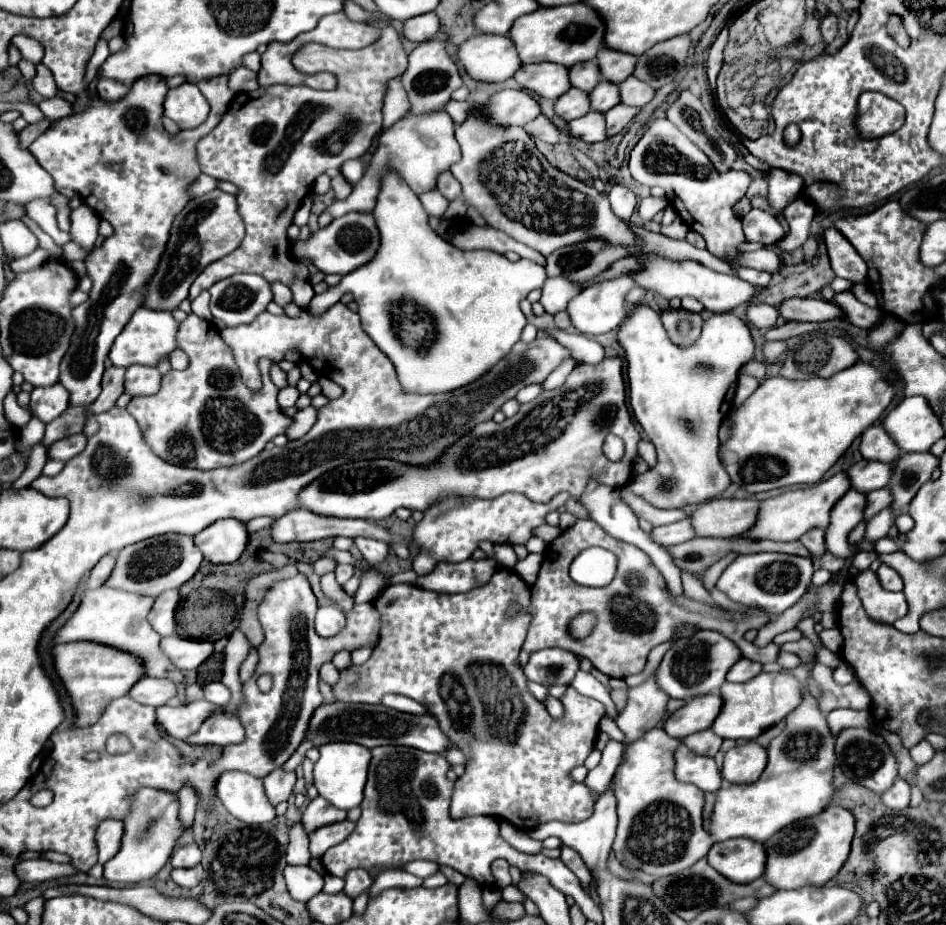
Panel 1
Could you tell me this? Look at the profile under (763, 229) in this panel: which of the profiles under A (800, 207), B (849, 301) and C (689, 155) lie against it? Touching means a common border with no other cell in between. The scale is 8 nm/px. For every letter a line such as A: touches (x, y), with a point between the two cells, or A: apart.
A: touches (779, 239)
B: apart
C: touches (743, 229)

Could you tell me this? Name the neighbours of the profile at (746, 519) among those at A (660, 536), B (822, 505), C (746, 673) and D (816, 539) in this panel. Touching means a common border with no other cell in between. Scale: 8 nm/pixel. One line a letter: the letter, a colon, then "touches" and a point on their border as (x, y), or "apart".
A: touches (691, 525)
B: touches (753, 523)
C: apart
D: apart

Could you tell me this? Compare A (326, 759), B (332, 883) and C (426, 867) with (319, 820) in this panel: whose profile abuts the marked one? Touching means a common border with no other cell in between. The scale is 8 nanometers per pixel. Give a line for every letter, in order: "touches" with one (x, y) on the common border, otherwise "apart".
A: touches (332, 804)
B: apart
C: apart

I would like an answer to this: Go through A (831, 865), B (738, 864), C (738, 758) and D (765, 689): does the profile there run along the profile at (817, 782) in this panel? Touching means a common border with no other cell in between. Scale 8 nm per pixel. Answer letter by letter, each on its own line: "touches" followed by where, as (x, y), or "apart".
A: touches (795, 821)
B: touches (740, 837)
C: touches (754, 780)
D: touches (800, 691)

